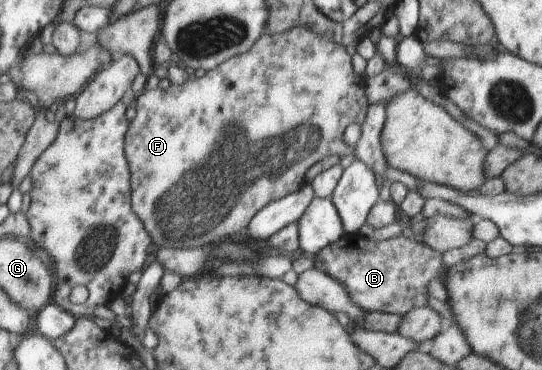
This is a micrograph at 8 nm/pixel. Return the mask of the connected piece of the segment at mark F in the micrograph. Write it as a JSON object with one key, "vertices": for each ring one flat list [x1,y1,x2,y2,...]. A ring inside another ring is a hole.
{"vertices":[[295,26,283,33,265,32,254,43,252,49,229,58,199,79,187,80,182,85,171,85,168,89,145,88,138,95,136,115,129,122,129,129,125,136,124,152,132,171,132,209,159,248,194,248,205,244,216,244,228,235,232,237,236,235,240,240,242,233,247,235,248,225,256,213,259,213,269,202,284,198,306,185,305,174,312,165,316,165,327,156,337,156,342,159,355,153,354,147,344,143,344,132,353,123,358,123,360,126,364,124,370,104,365,93,366,81,364,76,354,72,348,49,349,47,331,41,330,38,325,38,322,33,315,33,307,26]]}

